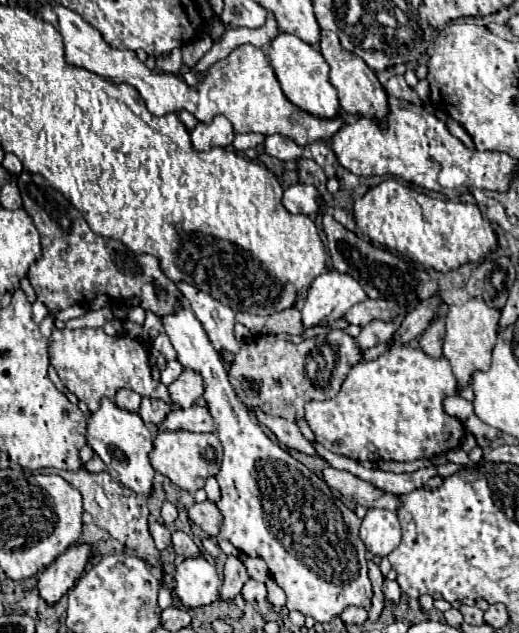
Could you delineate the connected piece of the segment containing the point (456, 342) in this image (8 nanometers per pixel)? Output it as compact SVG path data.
M468 299L462 305L452 305L446 315L446 337L444 337L444 357L450 361L454 377L458 381L458 391L472 381L474 371L484 371L490 365L492 349L496 345L500 311L488 307L482 299Z

